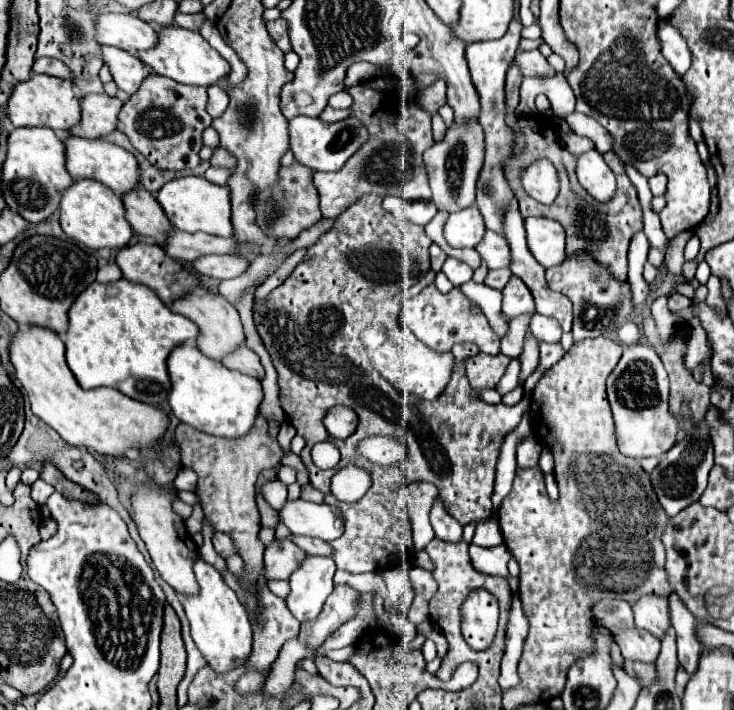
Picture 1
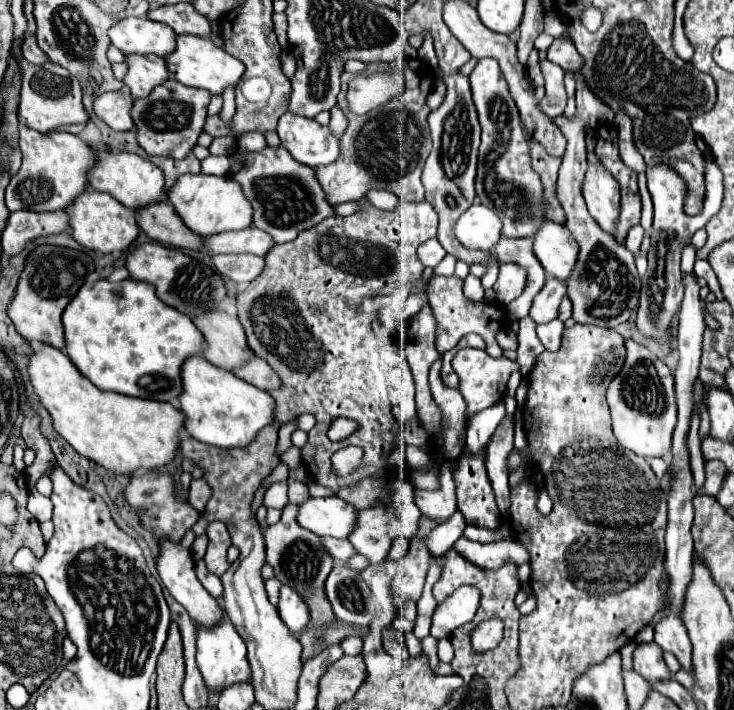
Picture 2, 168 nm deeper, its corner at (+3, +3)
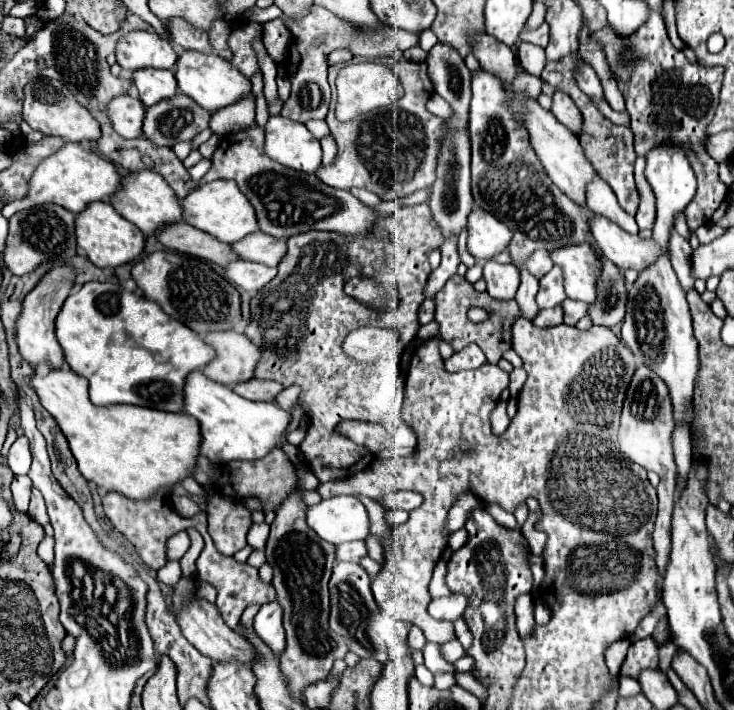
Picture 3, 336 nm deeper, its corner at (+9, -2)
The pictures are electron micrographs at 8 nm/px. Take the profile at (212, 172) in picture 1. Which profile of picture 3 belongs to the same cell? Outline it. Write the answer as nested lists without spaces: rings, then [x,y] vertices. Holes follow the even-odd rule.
[[[204,158],[204,160],[200,160],[196,166],[192,166],[188,172],[190,172],[192,180],[194,180],[194,182],[198,182],[198,180],[200,180],[200,178],[202,178],[202,176],[204,176],[208,170],[210,170],[210,166],[212,166],[212,162]]]

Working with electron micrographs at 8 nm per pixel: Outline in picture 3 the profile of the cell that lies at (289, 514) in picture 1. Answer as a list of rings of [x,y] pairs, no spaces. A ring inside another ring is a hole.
[[[334,496],[308,506],[306,522],[320,538],[334,546],[364,540],[370,532],[368,512],[356,496]]]

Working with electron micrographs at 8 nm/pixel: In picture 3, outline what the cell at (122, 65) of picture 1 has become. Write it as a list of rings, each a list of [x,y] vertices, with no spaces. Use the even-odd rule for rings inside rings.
[[[158,68],[134,70],[132,82],[138,90],[140,102],[146,108],[164,100],[164,98],[172,98],[178,88],[178,84],[174,82],[174,72],[172,70],[158,70]]]

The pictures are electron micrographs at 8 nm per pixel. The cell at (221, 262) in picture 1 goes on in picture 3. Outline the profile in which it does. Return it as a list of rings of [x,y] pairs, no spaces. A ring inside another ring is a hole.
[[[234,260],[224,266],[224,278],[250,294],[266,286],[276,274],[278,274],[276,268],[268,268],[258,262],[246,262],[246,260]]]

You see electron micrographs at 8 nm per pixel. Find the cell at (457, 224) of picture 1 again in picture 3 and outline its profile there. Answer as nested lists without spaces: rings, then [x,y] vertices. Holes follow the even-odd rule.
[[[474,208],[468,216],[468,252],[476,260],[490,260],[494,254],[506,250],[510,230],[506,224],[494,220],[486,210]]]

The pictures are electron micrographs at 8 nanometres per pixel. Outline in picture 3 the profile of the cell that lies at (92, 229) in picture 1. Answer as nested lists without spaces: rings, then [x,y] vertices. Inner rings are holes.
[[[94,202],[90,204],[86,210],[82,210],[76,216],[76,242],[78,246],[86,252],[88,260],[100,268],[116,268],[120,264],[132,262],[134,258],[140,256],[142,248],[144,248],[144,236],[142,232],[128,222],[126,218],[122,218],[110,202]]]

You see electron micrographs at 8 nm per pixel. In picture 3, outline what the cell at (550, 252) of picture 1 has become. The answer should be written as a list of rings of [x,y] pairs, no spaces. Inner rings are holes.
[[[574,244],[556,248],[550,252],[554,266],[562,268],[564,274],[564,290],[572,300],[582,300],[586,304],[594,302],[596,276],[600,270],[600,262],[586,244]]]

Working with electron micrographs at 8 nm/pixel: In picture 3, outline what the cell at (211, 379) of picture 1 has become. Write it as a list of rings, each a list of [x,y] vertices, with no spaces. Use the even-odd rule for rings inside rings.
[[[194,370],[184,386],[184,412],[200,422],[200,454],[216,464],[232,460],[256,460],[278,446],[292,416],[274,402],[252,402],[238,396],[230,386],[210,380],[202,370]]]

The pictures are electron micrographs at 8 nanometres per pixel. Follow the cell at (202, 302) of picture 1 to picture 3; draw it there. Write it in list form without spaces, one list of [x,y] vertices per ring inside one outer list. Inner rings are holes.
[[[234,330],[208,332],[204,342],[216,350],[216,358],[204,368],[204,374],[226,386],[244,382],[254,376],[258,362],[258,346],[254,346],[244,334]]]

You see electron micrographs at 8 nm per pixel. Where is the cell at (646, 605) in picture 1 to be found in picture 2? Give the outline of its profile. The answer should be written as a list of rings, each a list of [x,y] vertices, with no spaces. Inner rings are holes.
[[[666,611],[666,617],[654,629],[654,641],[664,649],[676,655],[682,669],[692,673],[692,643],[688,633],[680,621],[680,617],[672,611]]]

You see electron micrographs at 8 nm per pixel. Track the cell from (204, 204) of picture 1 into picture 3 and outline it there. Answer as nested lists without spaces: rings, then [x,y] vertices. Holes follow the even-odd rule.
[[[214,180],[208,184],[200,184],[180,204],[182,204],[182,218],[186,224],[218,238],[220,242],[232,244],[242,240],[246,234],[258,230],[254,208],[232,180]]]

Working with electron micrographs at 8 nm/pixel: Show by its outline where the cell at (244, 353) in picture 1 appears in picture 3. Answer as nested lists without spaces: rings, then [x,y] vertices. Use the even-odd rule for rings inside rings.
[[[250,378],[246,382],[238,382],[234,386],[234,392],[248,398],[248,400],[274,400],[276,394],[282,390],[282,386],[274,380],[258,380],[258,378]]]

